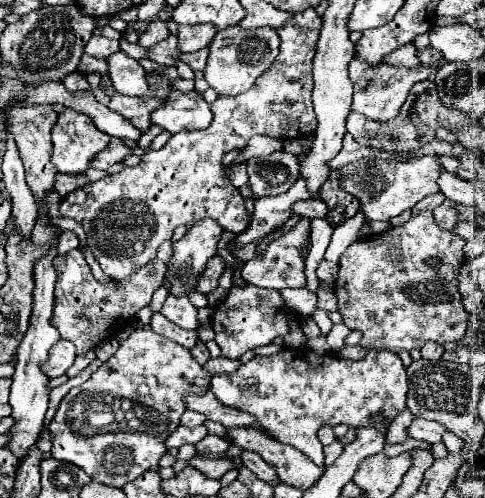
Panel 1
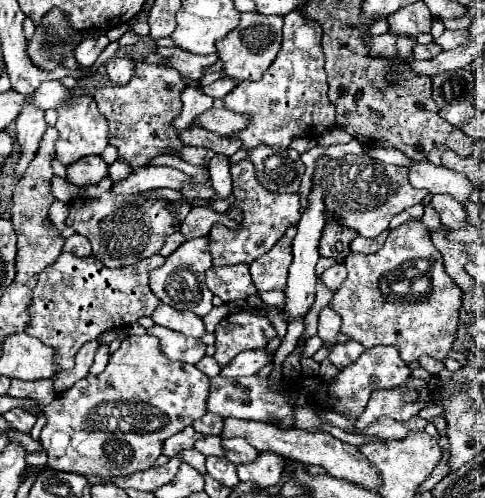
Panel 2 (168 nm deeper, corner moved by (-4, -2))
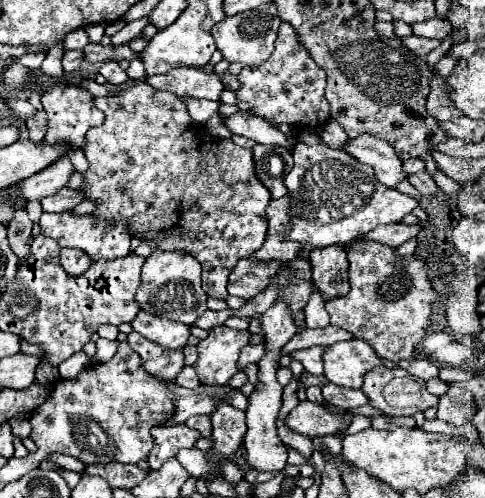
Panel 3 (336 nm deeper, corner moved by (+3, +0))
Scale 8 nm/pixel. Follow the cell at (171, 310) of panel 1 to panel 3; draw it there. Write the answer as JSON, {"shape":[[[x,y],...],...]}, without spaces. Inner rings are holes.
{"shape":[[[140,310],[138,316],[132,320],[132,328],[146,336],[148,340],[154,340],[168,348],[180,348],[188,342],[190,328],[182,322],[174,322],[164,316],[156,316],[150,312]]]}

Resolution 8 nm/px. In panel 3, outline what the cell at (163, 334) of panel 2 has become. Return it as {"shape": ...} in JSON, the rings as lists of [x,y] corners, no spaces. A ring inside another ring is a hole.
{"shape":[[[134,330],[128,334],[128,342],[130,342],[132,350],[136,350],[140,354],[144,368],[162,380],[174,380],[178,376],[178,372],[184,368],[182,348],[168,350],[156,342],[144,338],[142,334],[138,334]]]}

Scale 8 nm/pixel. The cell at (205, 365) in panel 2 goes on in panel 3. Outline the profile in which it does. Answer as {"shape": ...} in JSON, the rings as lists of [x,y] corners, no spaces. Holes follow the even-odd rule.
{"shape":[[[194,366],[182,368],[182,372],[176,376],[176,382],[178,382],[180,386],[184,386],[184,388],[190,388],[190,390],[200,388],[200,380],[198,380],[198,376],[196,376]]]}

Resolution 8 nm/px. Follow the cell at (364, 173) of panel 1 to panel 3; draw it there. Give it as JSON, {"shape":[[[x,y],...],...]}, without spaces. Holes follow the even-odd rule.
{"shape":[[[302,132],[294,148],[294,168],[284,180],[292,194],[292,230],[290,240],[312,248],[348,244],[382,224],[400,222],[410,214],[418,200],[380,184],[372,166],[358,162],[344,150],[334,150],[318,134]]]}

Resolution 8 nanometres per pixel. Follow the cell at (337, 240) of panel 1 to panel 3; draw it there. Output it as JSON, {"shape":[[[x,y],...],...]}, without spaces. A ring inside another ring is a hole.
{"shape":[[[312,288],[312,296],[308,300],[308,306],[304,308],[304,314],[308,328],[324,328],[330,324],[328,312],[324,308],[324,296],[318,288]]]}

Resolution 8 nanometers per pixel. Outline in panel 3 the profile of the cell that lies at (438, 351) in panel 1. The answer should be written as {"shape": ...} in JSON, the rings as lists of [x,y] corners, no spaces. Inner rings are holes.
{"shape":[[[406,360],[406,362],[400,362],[400,368],[408,370],[418,380],[430,380],[438,376],[438,368],[428,360]]]}

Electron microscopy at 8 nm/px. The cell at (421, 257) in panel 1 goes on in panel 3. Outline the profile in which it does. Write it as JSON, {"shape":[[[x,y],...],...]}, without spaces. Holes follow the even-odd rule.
{"shape":[[[356,242],[348,248],[348,262],[350,292],[326,302],[330,324],[348,330],[354,338],[368,340],[384,360],[412,360],[416,344],[428,334],[432,306],[438,300],[426,260],[416,254],[398,256],[396,248],[380,242]],[[400,332],[402,348],[398,344]]]}

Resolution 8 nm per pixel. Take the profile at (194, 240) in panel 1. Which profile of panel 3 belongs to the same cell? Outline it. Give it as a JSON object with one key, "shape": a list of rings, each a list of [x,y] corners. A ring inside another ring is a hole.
{"shape":[[[156,250],[152,252],[142,266],[142,282],[136,290],[136,300],[142,310],[150,314],[168,316],[176,322],[194,324],[206,312],[206,292],[200,284],[200,262],[184,250]]]}

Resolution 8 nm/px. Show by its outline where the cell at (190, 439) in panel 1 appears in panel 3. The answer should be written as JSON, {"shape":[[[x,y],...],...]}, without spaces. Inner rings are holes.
{"shape":[[[176,424],[176,426],[156,426],[152,428],[154,436],[154,448],[148,456],[148,464],[152,470],[158,470],[164,462],[168,462],[180,448],[192,448],[200,434],[186,424]]]}

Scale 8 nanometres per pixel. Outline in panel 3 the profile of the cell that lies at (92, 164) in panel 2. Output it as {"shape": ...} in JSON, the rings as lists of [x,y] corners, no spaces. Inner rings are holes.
{"shape":[[[64,154],[54,164],[50,164],[48,168],[36,172],[34,176],[30,176],[22,182],[22,188],[20,188],[22,198],[24,200],[42,200],[46,196],[52,196],[68,184],[68,180],[74,172],[76,170],[74,170],[68,154]]]}

